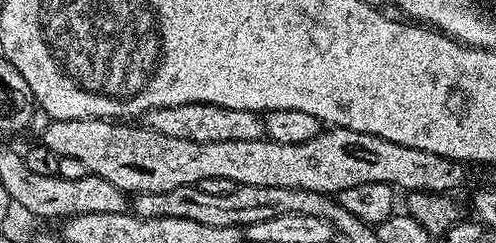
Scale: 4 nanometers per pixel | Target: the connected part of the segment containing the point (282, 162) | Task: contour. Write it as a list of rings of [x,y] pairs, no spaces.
[[[52,119],[41,135],[42,146],[53,149],[60,159],[74,157],[82,161],[88,173],[105,177],[117,189],[144,195],[145,193],[165,193],[169,189],[181,189],[198,185],[207,177],[225,177],[244,187],[245,185],[277,185],[277,189],[309,189],[322,195],[338,196],[340,191],[353,189],[353,185],[387,183],[400,192],[434,191],[455,193],[466,181],[464,164],[425,149],[413,149],[409,145],[397,145],[397,141],[385,141],[369,133],[361,133],[344,127],[328,126],[320,130],[316,139],[301,141],[297,145],[285,145],[266,137],[253,141],[180,141],[178,137],[164,137],[145,125],[130,127],[127,121],[109,119]]]

